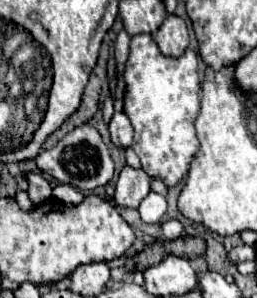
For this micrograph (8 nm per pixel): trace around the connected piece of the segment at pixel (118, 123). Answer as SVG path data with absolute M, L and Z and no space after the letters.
M117 111L109 123L109 133L111 133L111 141L117 147L129 147L133 141L133 125L129 121L129 117L123 111Z

